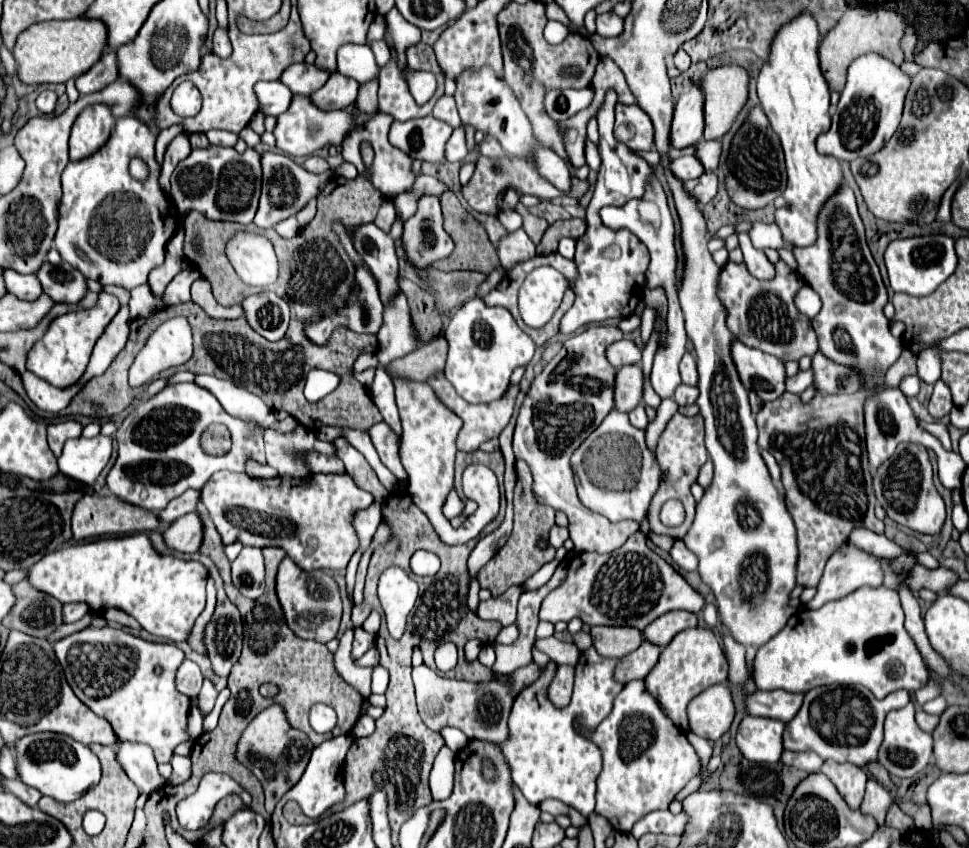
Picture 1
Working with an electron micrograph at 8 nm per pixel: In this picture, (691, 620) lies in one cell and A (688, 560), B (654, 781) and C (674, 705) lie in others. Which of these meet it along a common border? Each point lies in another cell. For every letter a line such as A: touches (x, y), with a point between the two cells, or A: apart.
A: apart
B: apart
C: touches (678, 633)

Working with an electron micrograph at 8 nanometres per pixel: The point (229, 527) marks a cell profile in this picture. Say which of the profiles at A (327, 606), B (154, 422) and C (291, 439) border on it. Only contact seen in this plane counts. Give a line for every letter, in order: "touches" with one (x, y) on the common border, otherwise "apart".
A: touches (303, 568)
B: touches (222, 470)
C: touches (293, 477)

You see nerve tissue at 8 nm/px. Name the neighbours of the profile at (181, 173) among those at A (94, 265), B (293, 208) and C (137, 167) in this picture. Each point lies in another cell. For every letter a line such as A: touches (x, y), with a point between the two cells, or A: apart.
A: touches (174, 204)
B: touches (261, 189)
C: apart

